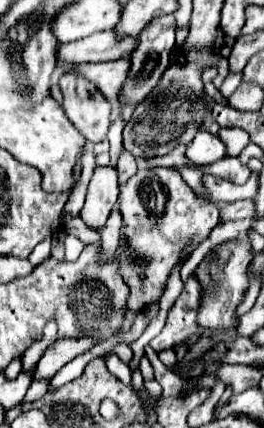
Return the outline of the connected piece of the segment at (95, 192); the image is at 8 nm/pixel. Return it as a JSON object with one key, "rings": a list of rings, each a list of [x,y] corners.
{"rings":[[[96,167],[92,181],[88,185],[86,203],[80,211],[84,223],[92,229],[102,229],[114,203],[118,199],[118,171],[108,167]]]}

